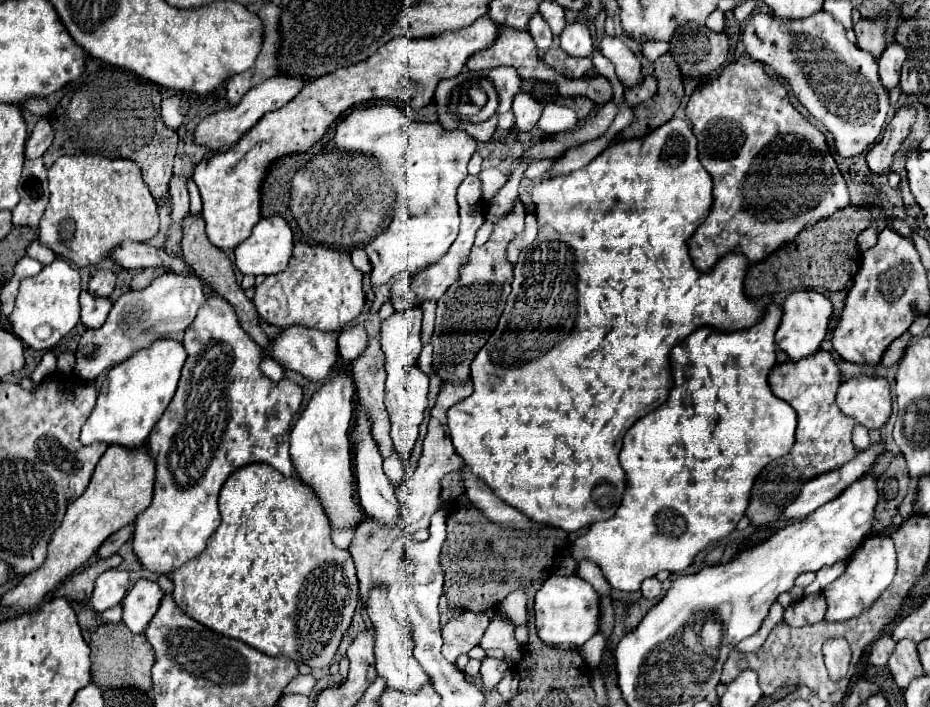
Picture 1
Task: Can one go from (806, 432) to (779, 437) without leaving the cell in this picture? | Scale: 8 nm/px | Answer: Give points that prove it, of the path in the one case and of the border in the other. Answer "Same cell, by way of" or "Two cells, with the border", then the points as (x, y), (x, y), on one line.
Two cells, with the border (753, 485), (758, 474), (770, 462), (788, 454), (795, 442), (795, 431), (797, 428), (796, 411), (788, 402), (772, 394), (772, 389), (768, 384)

